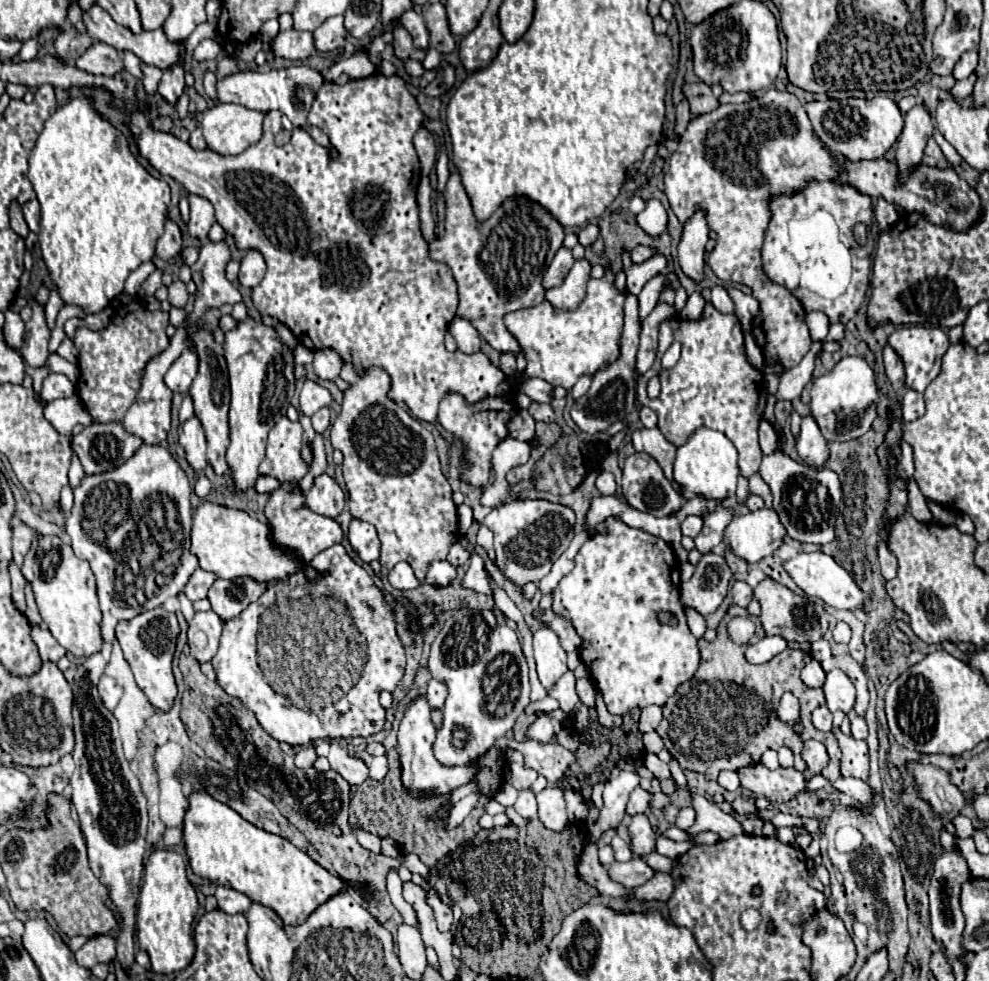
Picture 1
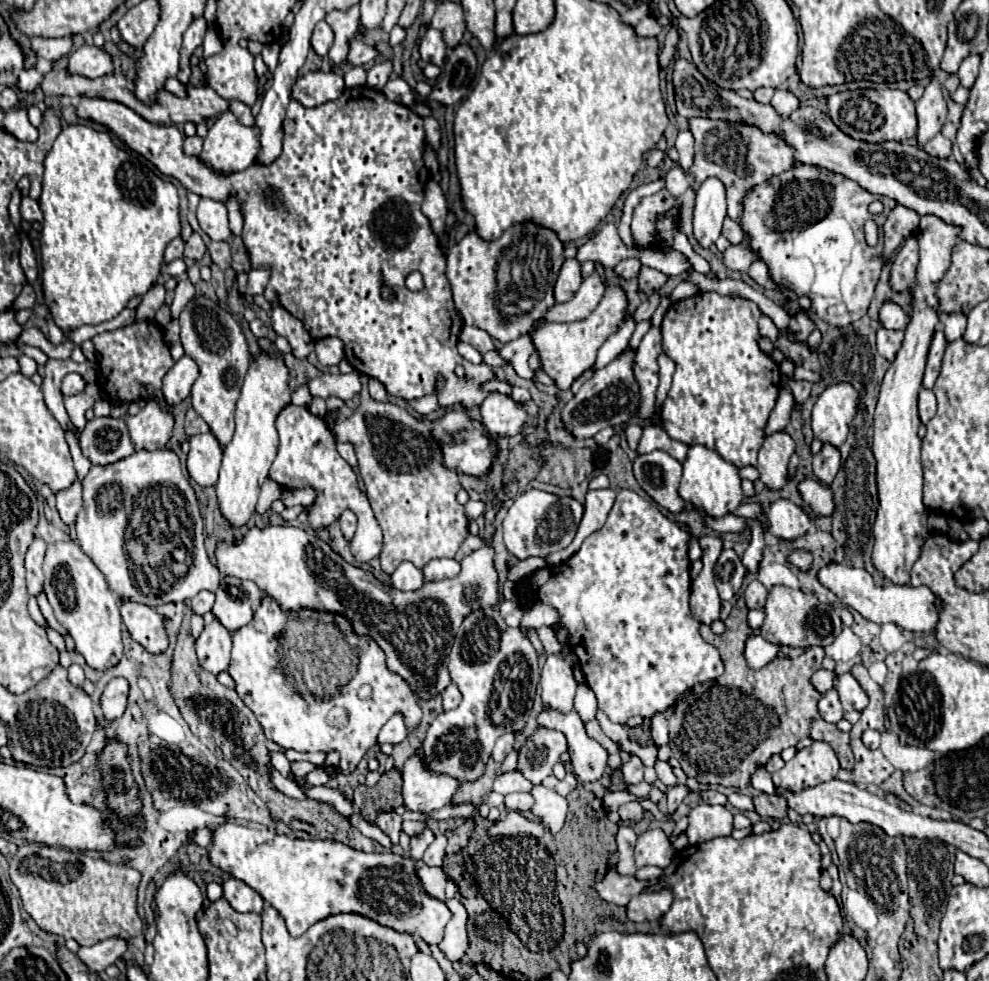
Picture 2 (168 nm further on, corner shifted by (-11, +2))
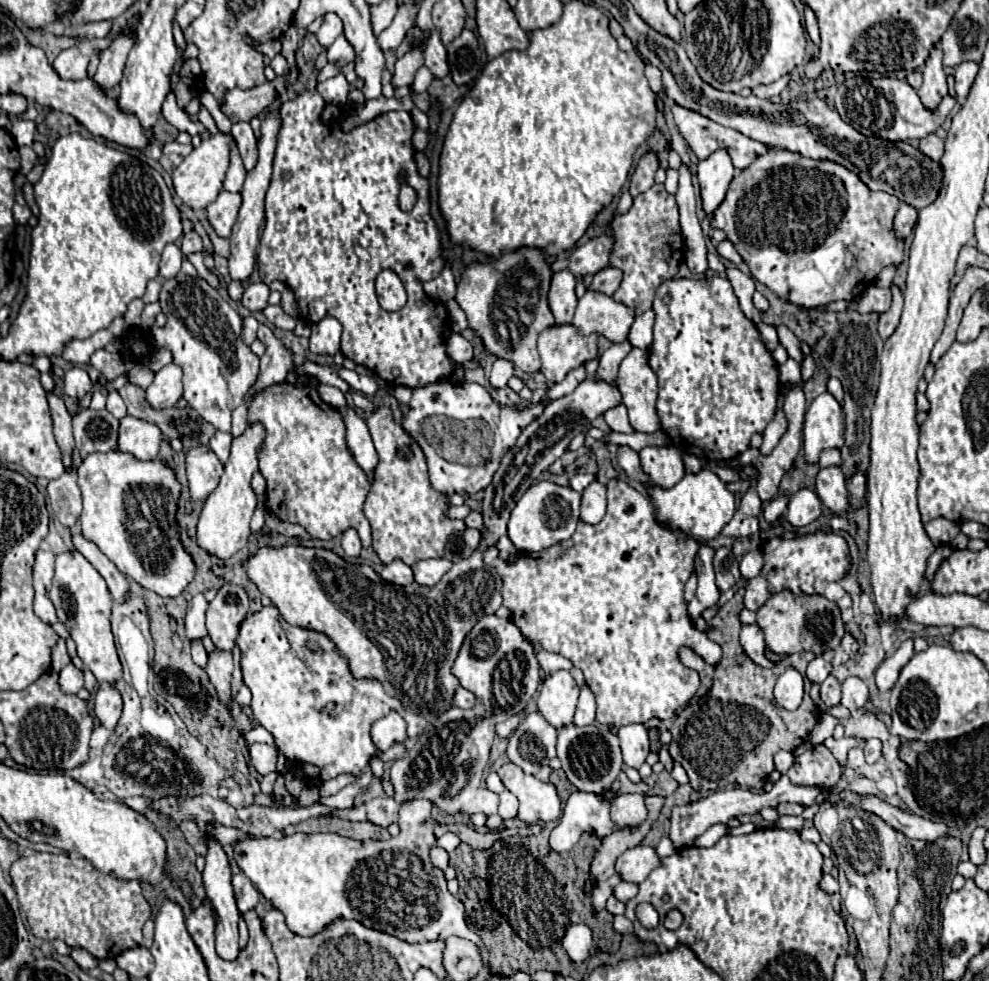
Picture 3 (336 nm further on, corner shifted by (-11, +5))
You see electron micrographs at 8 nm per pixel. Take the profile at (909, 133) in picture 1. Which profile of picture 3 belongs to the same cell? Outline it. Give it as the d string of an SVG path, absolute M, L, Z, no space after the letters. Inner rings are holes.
M934 45L934 49L930 49L930 57L926 59L926 65L924 65L924 83L918 89L922 103L930 109L936 107L944 95L948 95L946 75L944 75L942 67L944 67L942 65L942 51L938 45Z

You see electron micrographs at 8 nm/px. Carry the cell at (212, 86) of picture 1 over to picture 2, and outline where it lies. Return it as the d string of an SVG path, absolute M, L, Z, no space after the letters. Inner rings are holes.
M228 100L228 104L230 104L230 112L232 112L242 124L246 124L246 126L252 126L252 124L254 124L256 118L254 118L250 106L242 104L240 100Z

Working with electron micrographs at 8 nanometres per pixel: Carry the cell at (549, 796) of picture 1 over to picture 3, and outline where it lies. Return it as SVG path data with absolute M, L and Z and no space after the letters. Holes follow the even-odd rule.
M504 763L496 771L504 783L504 787L514 793L520 801L518 819L526 823L536 821L556 821L562 813L560 799L556 795L556 787L552 783L542 783L534 775L526 775L518 765Z

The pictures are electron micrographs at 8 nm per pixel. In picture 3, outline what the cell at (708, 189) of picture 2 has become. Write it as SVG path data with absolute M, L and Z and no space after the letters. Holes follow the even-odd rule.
M718 149L710 157L698 163L698 181L708 219L712 217L714 209L724 201L732 177L734 177L734 167L726 149Z

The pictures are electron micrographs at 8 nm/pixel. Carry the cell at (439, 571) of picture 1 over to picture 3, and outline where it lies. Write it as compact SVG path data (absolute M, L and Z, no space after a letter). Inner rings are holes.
M424 559L412 565L414 571L414 581L420 585L436 585L442 575L452 567L450 561L446 559Z

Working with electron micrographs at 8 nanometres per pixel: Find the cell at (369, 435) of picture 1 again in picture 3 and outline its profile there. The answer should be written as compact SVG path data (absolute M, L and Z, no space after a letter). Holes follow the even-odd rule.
M378 407L370 417L368 429L380 455L380 463L374 471L374 483L364 503L364 515L372 527L374 551L382 563L400 559L406 565L414 565L420 559L442 557L448 535L466 529L464 521L452 521L444 515L448 509L446 495L432 489L422 449L402 425L392 419L392 413Z

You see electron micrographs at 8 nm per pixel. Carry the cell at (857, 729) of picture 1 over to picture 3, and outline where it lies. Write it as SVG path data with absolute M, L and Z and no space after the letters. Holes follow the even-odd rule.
M868 739L864 747L864 755L868 763L876 763L882 757L882 743L878 739Z

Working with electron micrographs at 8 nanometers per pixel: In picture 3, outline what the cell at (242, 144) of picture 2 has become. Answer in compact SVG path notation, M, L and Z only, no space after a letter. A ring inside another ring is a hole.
M210 135L208 139L202 139L200 147L196 147L172 173L172 183L174 183L174 193L180 197L182 205L194 209L194 211L202 211L206 209L206 205L210 205L218 193L222 191L222 181L230 163L230 145L228 141L232 139L232 135Z

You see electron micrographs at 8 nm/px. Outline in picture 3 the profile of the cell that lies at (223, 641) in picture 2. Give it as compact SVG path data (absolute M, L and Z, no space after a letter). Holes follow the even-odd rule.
M216 649L214 653L208 655L208 665L204 669L208 673L212 685L218 691L218 699L228 709L232 709L232 691L230 691L232 669L234 669L234 665L232 665L232 653L230 651L222 651L222 649Z

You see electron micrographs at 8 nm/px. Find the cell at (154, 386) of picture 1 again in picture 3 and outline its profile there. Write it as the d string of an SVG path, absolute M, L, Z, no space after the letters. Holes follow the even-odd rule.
M132 415L120 419L118 445L116 449L122 453L130 453L140 461L156 459L162 443L162 433L154 423L136 419Z

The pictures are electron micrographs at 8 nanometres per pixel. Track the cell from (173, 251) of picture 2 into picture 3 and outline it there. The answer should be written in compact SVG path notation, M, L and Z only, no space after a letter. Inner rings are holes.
M170 243L170 245L166 245L164 247L164 251L162 251L162 261L160 261L160 277L162 279L170 279L170 277L176 277L178 275L178 271L180 271L180 263L182 263L182 251L174 245L174 243Z

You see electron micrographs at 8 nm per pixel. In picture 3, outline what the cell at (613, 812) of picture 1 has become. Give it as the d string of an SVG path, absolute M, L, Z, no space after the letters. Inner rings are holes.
M624 725L618 729L618 739L620 739L624 763L628 767L638 769L650 751L648 729L644 725Z

